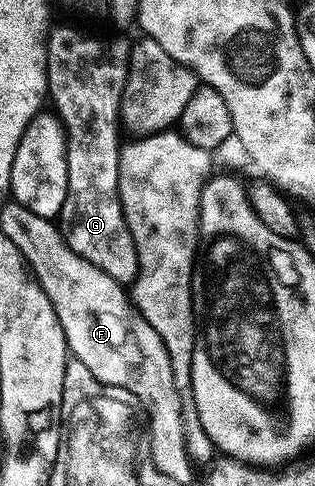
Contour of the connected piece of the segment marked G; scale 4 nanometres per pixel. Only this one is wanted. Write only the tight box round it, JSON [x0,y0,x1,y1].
[45,25,139,283]

